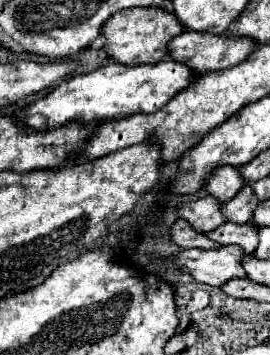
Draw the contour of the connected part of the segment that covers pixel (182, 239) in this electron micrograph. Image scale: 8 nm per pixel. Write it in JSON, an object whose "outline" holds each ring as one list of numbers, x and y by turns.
{"outline":[[178,220,172,228,172,238,178,246,182,248,202,248,202,250,212,250,212,248,220,248,214,240,210,240,206,234,196,232,186,220]]}

